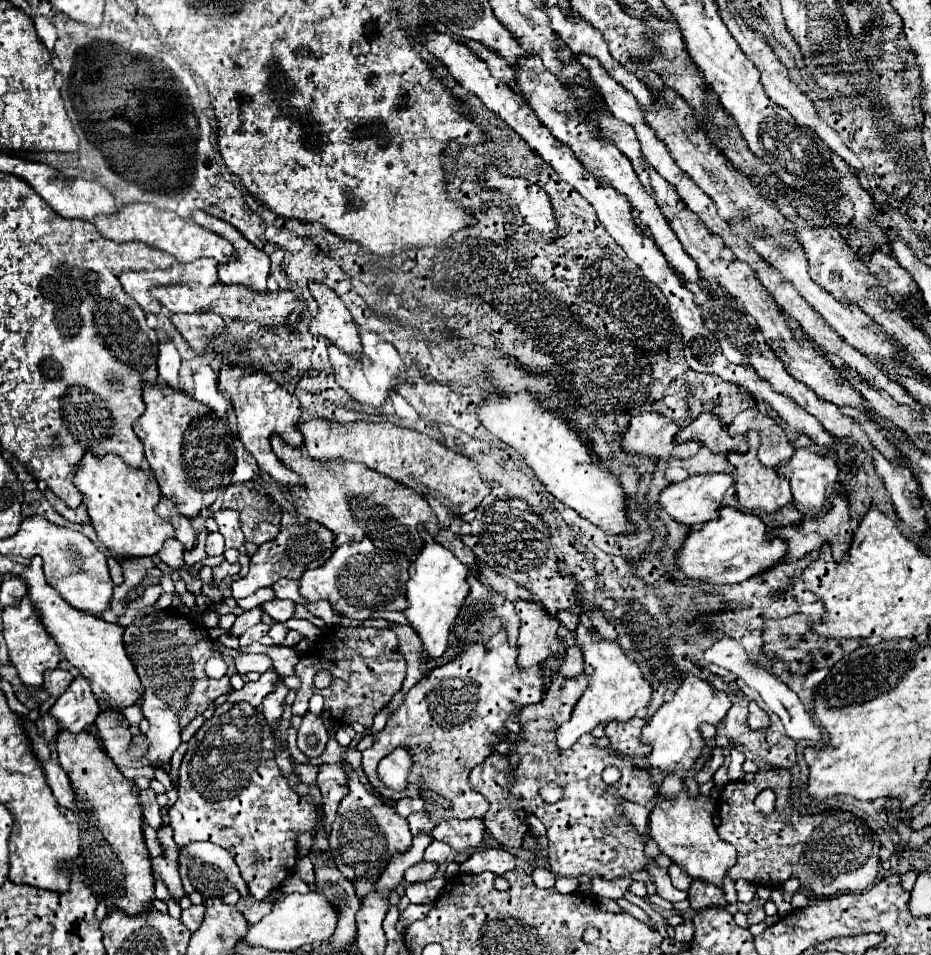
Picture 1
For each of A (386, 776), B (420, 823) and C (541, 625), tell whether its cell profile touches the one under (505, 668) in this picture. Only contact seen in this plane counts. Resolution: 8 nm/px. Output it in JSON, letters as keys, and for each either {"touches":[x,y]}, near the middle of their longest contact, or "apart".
{"A":{"touches":[407,776]},"B":{"touches":[429,816]},"C":{"touches":[522,667]}}

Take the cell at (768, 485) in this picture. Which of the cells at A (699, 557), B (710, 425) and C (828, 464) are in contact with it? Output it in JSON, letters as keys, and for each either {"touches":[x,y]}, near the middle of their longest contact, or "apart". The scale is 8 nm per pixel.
{"A":{"touches":[744,510]},"B":{"touches":[744,451]},"C":{"touches":[787,481]}}

